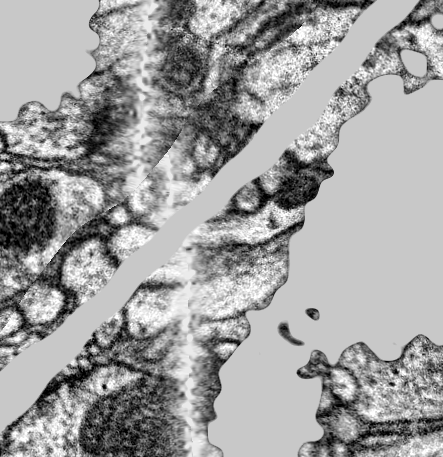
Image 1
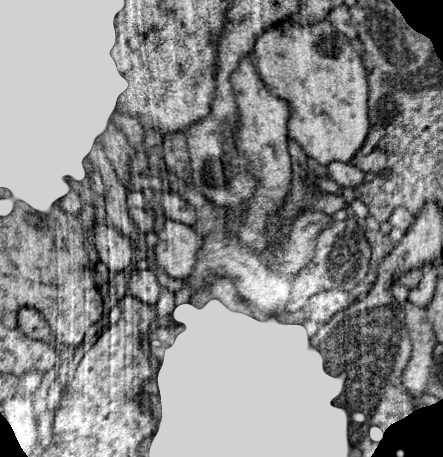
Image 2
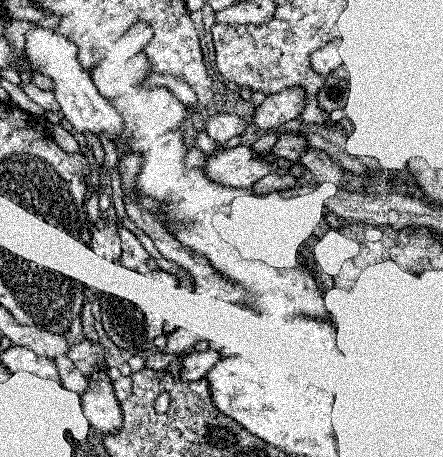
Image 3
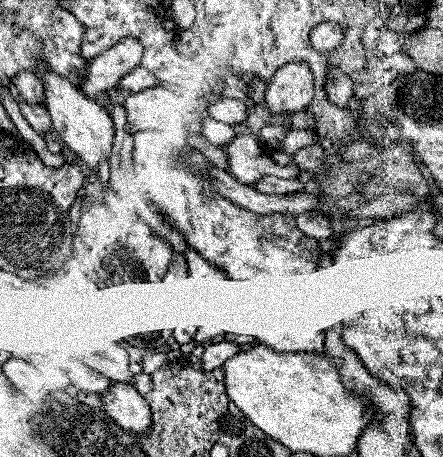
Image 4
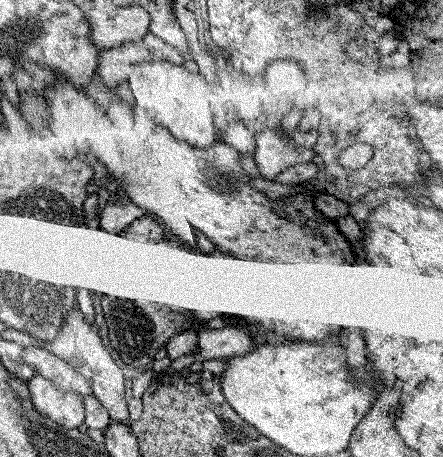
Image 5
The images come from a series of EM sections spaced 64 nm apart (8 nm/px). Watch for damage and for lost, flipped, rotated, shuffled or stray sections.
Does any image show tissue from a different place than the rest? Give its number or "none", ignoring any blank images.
none

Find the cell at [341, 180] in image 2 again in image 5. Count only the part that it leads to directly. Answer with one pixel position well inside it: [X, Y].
[232, 341]

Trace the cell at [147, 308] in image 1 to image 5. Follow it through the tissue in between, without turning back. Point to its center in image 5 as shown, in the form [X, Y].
[197, 125]

